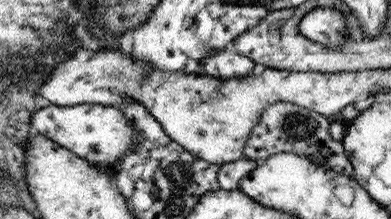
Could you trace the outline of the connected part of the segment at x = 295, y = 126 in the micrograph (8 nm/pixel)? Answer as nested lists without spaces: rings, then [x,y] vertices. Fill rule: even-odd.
[[[277,101],[268,106],[268,129],[260,127],[257,121],[245,141],[242,157],[260,164],[275,153],[292,152],[327,170],[351,177],[352,166],[344,153],[341,142],[333,140],[327,132],[330,121],[331,117],[301,108],[294,103]]]

